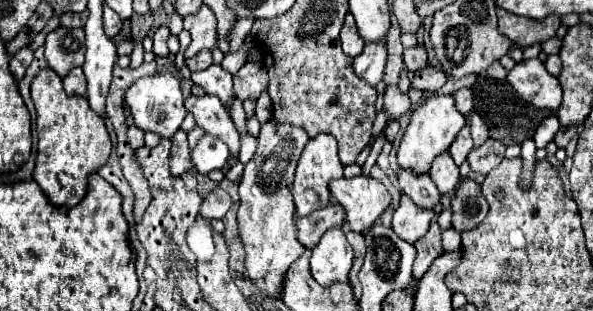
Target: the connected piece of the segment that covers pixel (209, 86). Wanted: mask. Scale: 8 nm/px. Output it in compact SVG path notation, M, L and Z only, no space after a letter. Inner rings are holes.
M210 65L204 71L192 73L192 81L200 87L204 87L204 91L208 95L216 95L220 97L222 103L230 103L230 99L234 97L234 89L232 89L232 75L228 71L224 71L220 65Z

